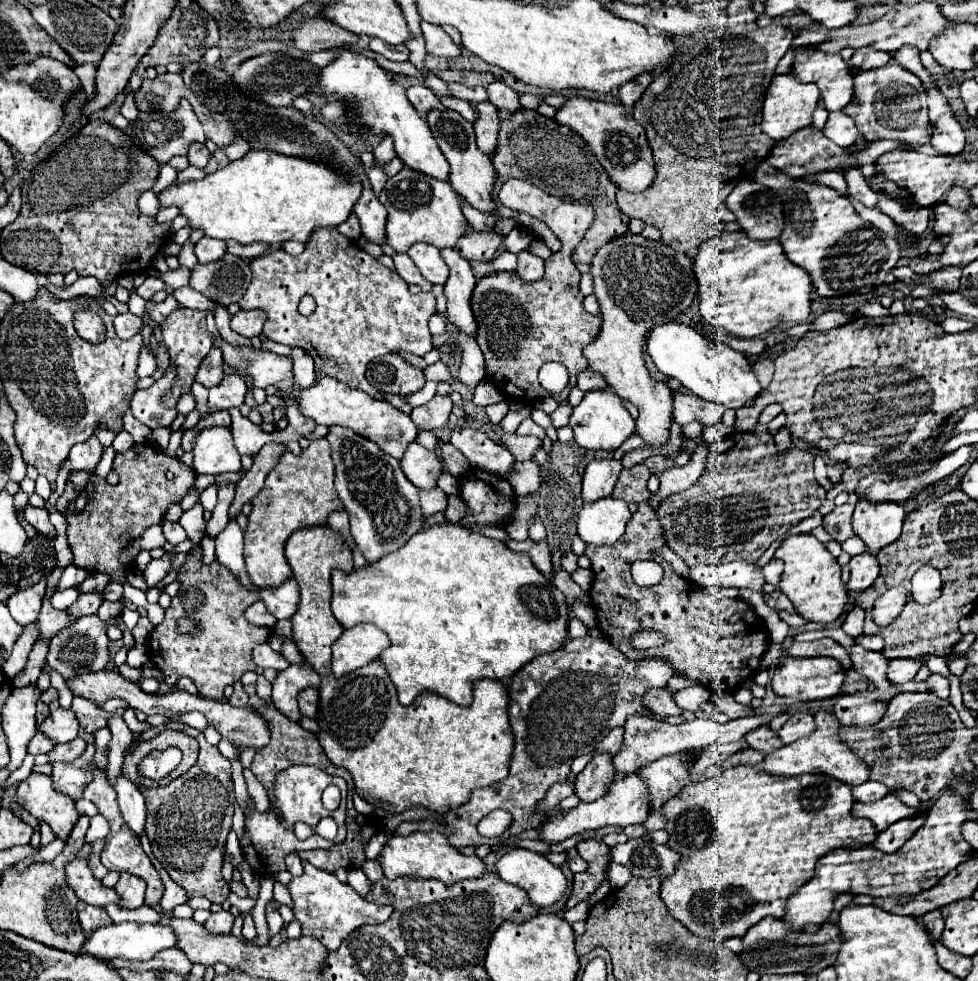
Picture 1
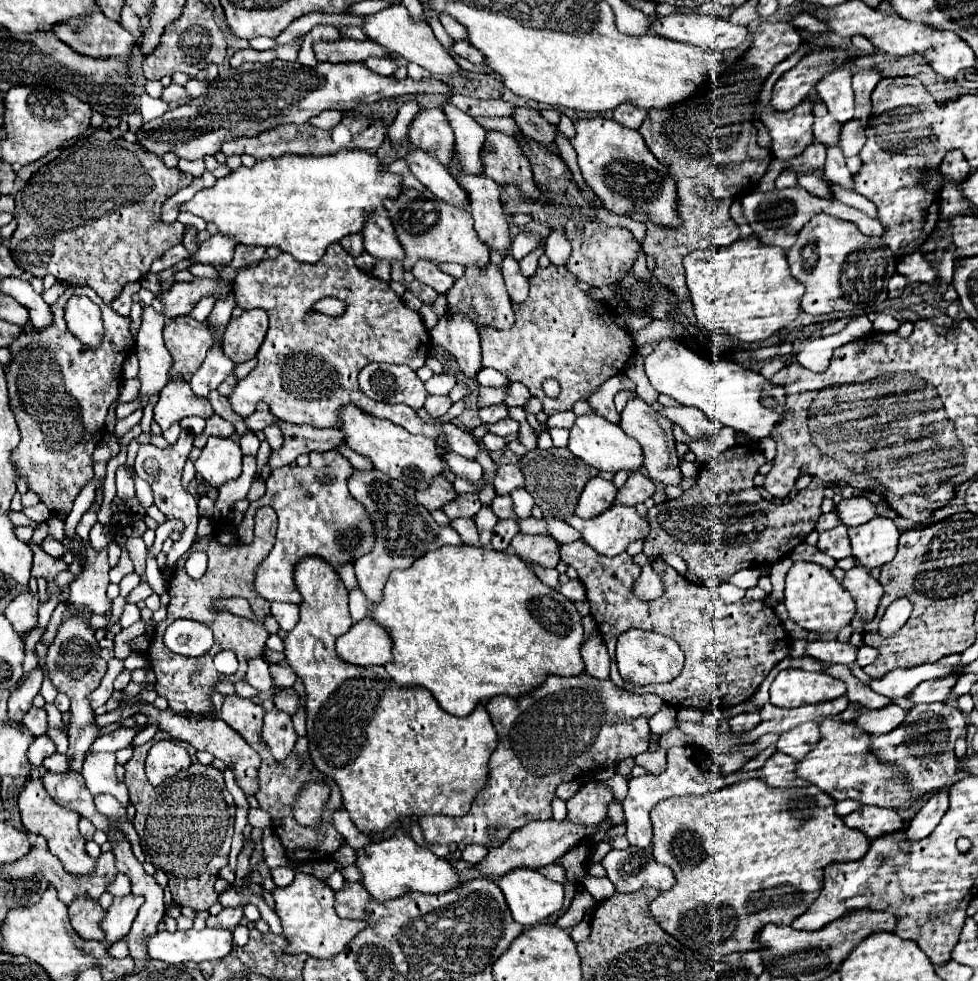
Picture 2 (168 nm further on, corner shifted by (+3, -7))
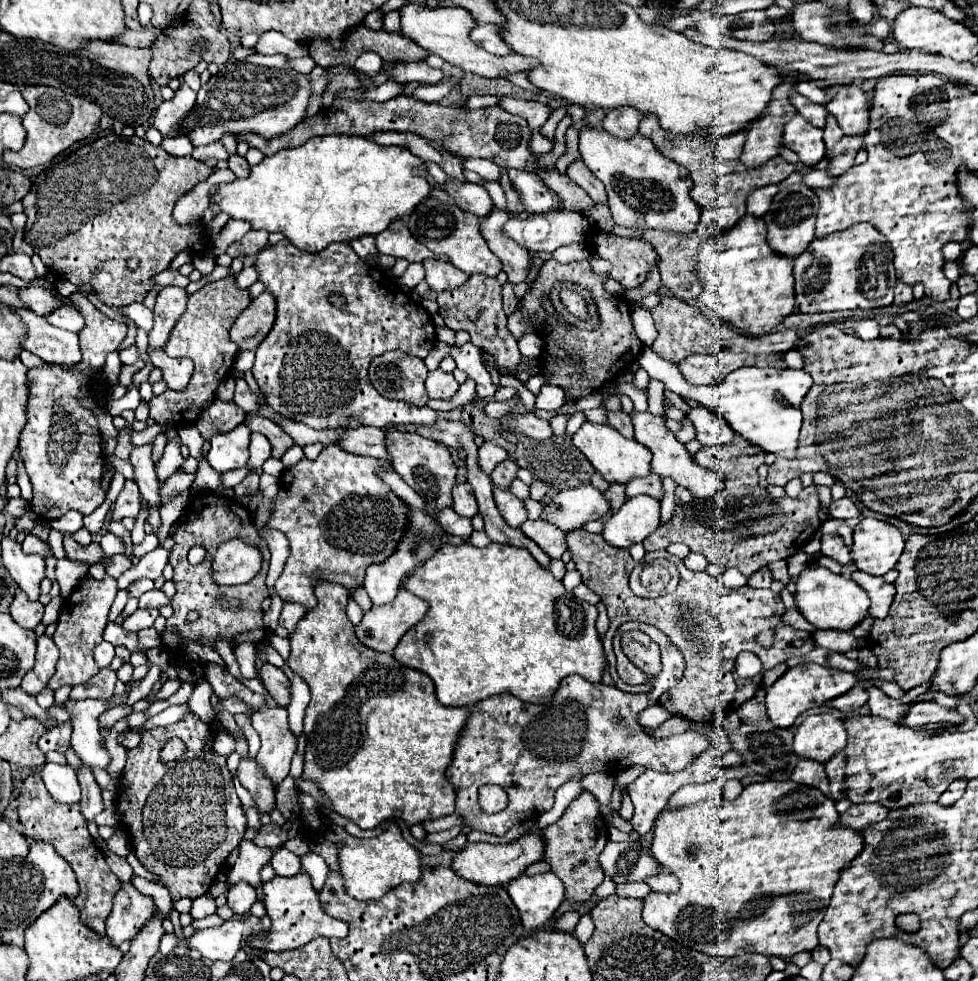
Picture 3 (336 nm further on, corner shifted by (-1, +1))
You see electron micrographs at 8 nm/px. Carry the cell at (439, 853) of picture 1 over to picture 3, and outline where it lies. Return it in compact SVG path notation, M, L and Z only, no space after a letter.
M396 823L388 825L384 833L372 839L358 839L346 833L344 827L328 827L326 839L330 841L342 841L344 847L338 853L340 859L340 873L344 875L344 887L346 893L358 899L380 899L386 891L394 889L396 885L408 881L416 883L422 875L422 853L412 847L398 829Z

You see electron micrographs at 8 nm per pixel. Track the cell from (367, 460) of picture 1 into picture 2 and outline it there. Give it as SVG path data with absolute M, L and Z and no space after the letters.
M354 469L354 475L348 481L348 489L350 489L352 497L366 507L366 511L370 513L370 517L374 521L374 531L376 531L376 545L374 545L372 553L354 561L356 579L358 579L362 593L366 595L368 605L376 605L382 599L382 589L388 581L388 575L394 569L406 569L416 559L420 559L426 553L436 551L444 545L462 545L460 535L450 525L440 527L432 519L430 511L426 507L418 505L414 491L410 487L386 477L386 473L382 473L378 469L374 469L370 473L362 473L362 471Z

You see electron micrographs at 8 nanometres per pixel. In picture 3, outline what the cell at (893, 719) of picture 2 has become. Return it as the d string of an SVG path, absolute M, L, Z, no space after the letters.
M922 701L922 703L910 703L910 709L900 723L912 729L920 729L924 725L942 725L942 723L958 725L962 723L962 717L958 715L958 711L950 711L936 703Z

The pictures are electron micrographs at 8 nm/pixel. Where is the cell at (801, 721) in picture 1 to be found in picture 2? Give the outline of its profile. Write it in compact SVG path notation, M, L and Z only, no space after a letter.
M808 721L808 723L802 723L802 725L782 733L776 743L776 749L794 757L796 761L802 761L814 749L814 745L820 741L818 727L820 727L818 721Z

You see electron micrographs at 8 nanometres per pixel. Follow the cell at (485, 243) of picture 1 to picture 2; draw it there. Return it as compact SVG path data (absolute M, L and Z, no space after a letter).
M488 263L486 269L466 269L466 273L456 279L454 287L446 293L448 311L462 313L474 321L476 327L494 327L494 329L510 329L514 325L512 301L506 293L502 273Z

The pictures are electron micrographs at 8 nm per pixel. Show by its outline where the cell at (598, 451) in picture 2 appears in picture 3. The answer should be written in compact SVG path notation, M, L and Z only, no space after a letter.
M586 421L574 433L572 441L586 455L586 459L594 465L594 469L598 473L602 473L602 477L606 481L610 481L610 483L614 483L614 481L616 483L628 483L634 477L644 477L644 475L650 473L652 453L644 445L638 445L638 441L622 437L622 433L618 433L608 423L592 423L592 421Z

